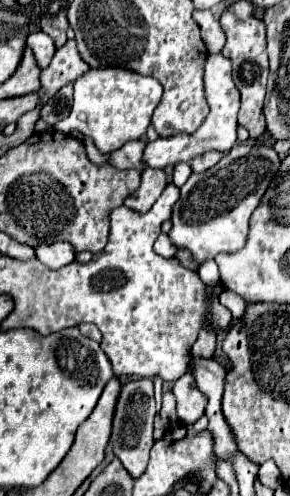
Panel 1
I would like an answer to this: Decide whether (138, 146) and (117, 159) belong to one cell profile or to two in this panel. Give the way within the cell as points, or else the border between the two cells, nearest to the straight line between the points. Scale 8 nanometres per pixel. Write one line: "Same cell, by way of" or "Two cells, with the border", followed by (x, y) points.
Same cell, by way of (128, 164)

